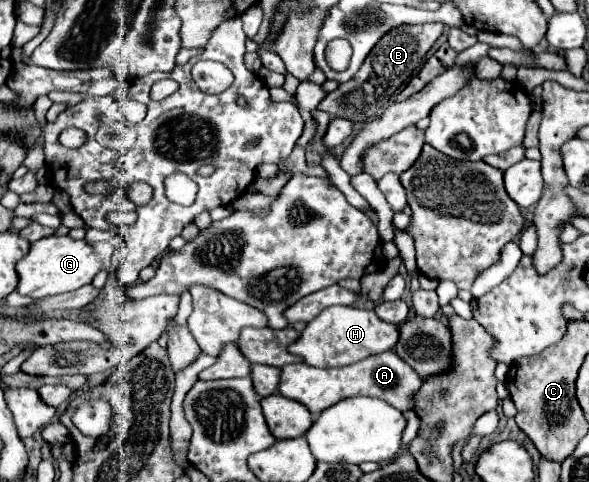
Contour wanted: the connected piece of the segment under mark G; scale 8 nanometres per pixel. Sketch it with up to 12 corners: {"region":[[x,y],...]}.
{"region":[[70,236],[30,244],[18,292],[46,298],[90,284],[102,262]]}

